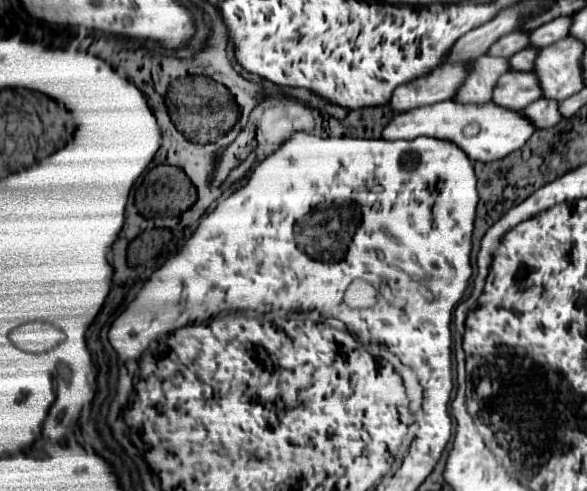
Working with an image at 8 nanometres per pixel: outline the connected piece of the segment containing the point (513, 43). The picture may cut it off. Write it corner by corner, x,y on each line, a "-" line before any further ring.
516,30
512,34
502,36
498,42
494,42
490,46
488,54
492,54
492,56
512,56
512,54
516,54
516,52
520,52
528,46
528,38
530,38
530,32

